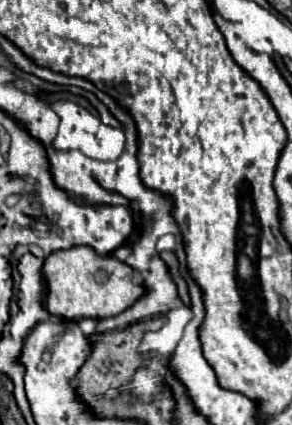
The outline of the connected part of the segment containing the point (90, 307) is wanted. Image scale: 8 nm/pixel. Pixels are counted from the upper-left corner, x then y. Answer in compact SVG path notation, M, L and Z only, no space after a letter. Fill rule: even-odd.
M77 245L71 249L55 251L45 259L43 277L49 283L49 297L45 301L45 309L51 315L63 319L83 319L83 317L113 317L131 307L137 299L141 299L141 283L135 283L135 271L125 261L115 255L97 255L93 247ZM95 271L109 271L109 277L103 283L93 279Z

